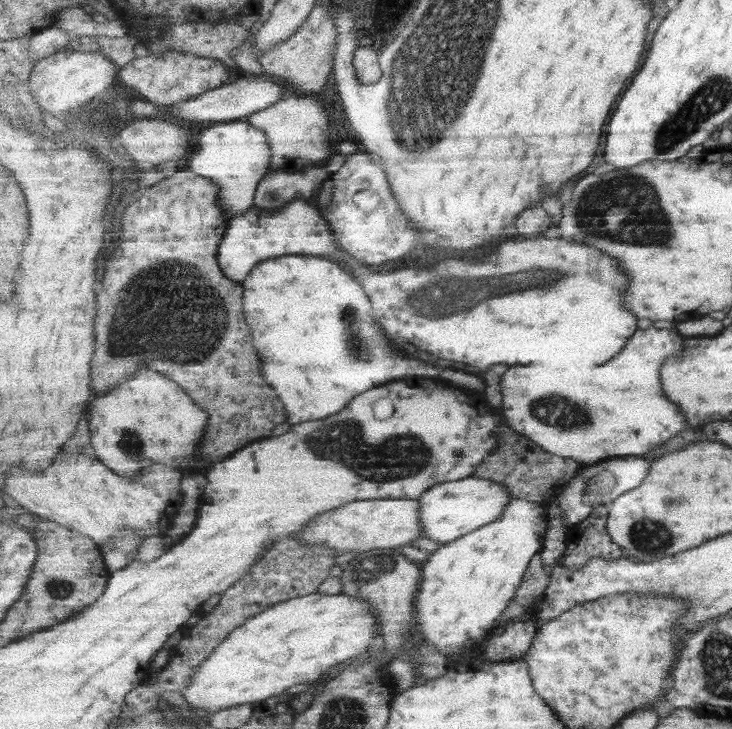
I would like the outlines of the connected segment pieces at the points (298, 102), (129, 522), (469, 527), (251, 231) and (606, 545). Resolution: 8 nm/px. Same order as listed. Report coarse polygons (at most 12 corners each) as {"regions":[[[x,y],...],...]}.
{"regions":[[[290,95],[246,122],[265,132],[273,168],[299,172],[331,156],[329,114]],[[91,456],[11,472],[6,493],[101,548],[122,528],[167,533],[183,477],[139,480]],[[475,475],[419,500],[441,546],[502,518],[504,484]],[[304,197],[269,216],[229,220],[218,252],[242,283],[267,258],[339,256],[317,205]],[[594,506],[568,529],[567,568],[592,558],[619,560],[625,550],[608,533],[610,509]]]}

